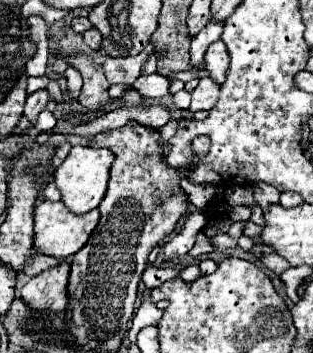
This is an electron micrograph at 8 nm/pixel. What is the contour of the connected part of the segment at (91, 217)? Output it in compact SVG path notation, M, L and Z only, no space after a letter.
M41 201L35 207L35 243L33 249L45 255L53 255L57 259L67 259L71 255L75 255L91 237L93 229L99 223L99 211L93 209L85 215L75 215L71 213L63 201L59 203L51 203L51 201Z

